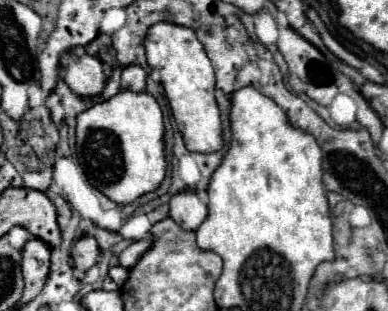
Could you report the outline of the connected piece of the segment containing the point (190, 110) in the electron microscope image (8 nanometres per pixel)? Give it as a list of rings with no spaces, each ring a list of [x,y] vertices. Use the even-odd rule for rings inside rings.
[[[158,22],[148,30],[144,46],[150,68],[160,70],[162,86],[186,148],[190,152],[218,152],[224,146],[224,140],[220,110],[214,98],[214,68],[194,30],[170,22]]]

